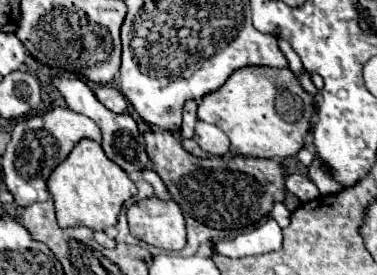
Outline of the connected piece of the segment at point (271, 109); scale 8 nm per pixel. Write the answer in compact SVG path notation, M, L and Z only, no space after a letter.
M242 67L220 89L204 95L198 105L198 119L214 123L228 135L230 153L262 159L284 159L298 153L304 147L314 113L314 97L302 89L288 67Z

